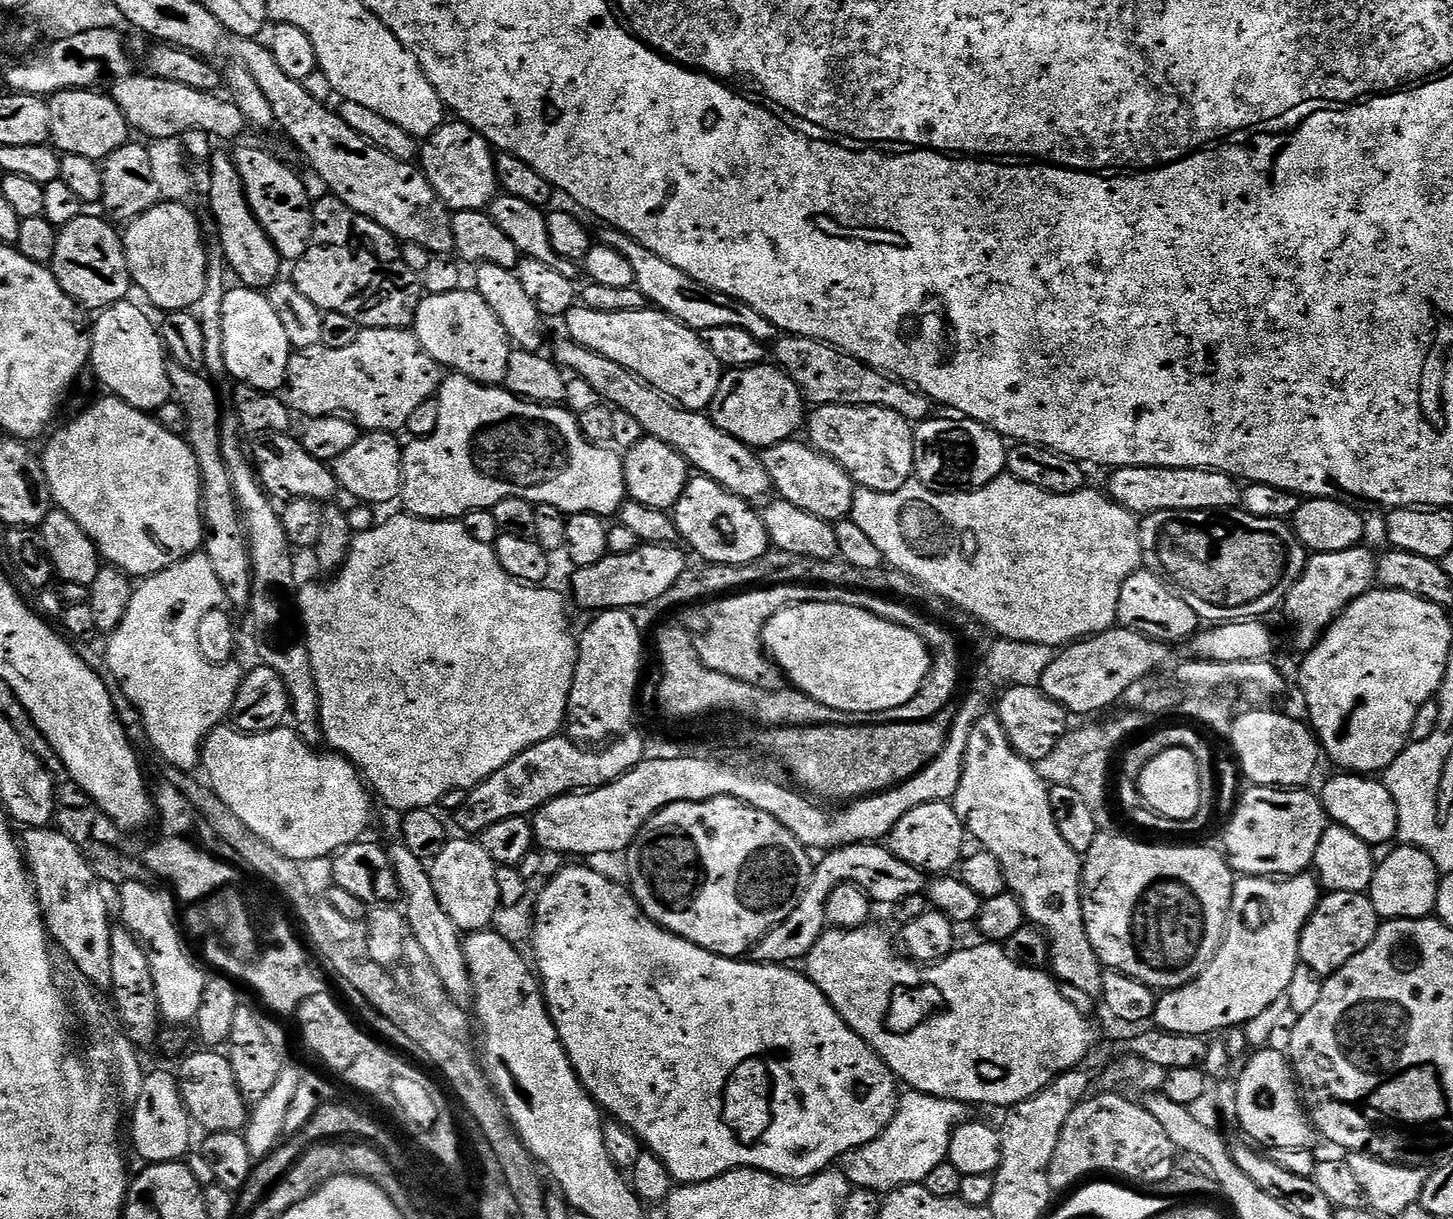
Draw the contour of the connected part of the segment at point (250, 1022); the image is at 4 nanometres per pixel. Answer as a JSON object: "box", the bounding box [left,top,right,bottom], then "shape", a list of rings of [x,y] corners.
{"box":[226,1002,288,1102],"shape":[[[248,1002],[241,1003],[234,1014],[234,1026],[230,1026],[230,1038],[226,1045],[226,1055],[240,1092],[252,1102],[264,1097],[270,1086],[278,1082],[278,1074],[282,1074],[286,1067],[287,1060],[284,1059],[288,1056],[288,1032],[279,1024],[281,1021],[256,1008],[251,1008]]]}

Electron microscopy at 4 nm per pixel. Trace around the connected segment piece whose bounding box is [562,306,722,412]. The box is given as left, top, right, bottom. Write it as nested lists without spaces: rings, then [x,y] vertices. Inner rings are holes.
[[[573,306],[562,318],[562,324],[568,327],[567,335],[574,342],[605,356],[610,362],[616,362],[635,376],[639,376],[651,388],[657,388],[663,396],[676,401],[681,408],[689,408],[691,412],[704,412],[718,394],[718,386],[722,375],[722,365],[714,354],[704,345],[704,338],[694,328],[679,324],[673,316],[659,310],[642,312],[599,312],[583,306]]]

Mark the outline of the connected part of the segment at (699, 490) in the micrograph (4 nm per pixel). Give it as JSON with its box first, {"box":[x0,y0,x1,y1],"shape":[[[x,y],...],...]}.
{"box":[674,475,770,564],"shape":[[[693,475],[674,509],[681,541],[709,564],[752,564],[764,559],[770,548],[761,513],[749,501],[735,496],[708,476]]]}

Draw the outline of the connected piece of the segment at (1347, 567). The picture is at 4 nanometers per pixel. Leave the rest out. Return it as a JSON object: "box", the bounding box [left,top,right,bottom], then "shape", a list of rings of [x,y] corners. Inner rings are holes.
{"box":[1282,546,1377,650],"shape":[[[1365,546],[1337,552],[1318,552],[1309,555],[1308,565],[1296,585],[1288,591],[1282,605],[1282,613],[1292,623],[1292,640],[1301,650],[1313,648],[1316,641],[1333,620],[1362,594],[1373,587],[1376,579],[1377,557]]]}

